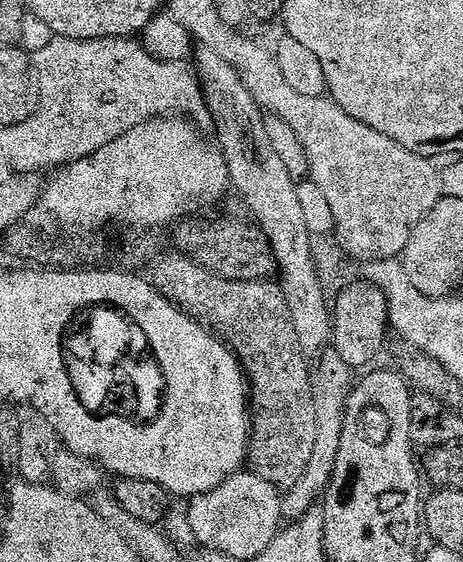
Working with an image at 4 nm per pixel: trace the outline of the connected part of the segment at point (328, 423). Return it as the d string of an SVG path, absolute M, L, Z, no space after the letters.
M334 352L322 355L323 367L317 370L317 444L313 444L313 456L309 460L309 468L305 468L305 476L297 480L290 490L282 495L283 516L287 520L296 520L305 516L309 508L320 505L321 499L331 483L331 477L337 464L337 452L341 448L341 432L343 431L343 415L347 408L347 395L353 385L352 371Z

